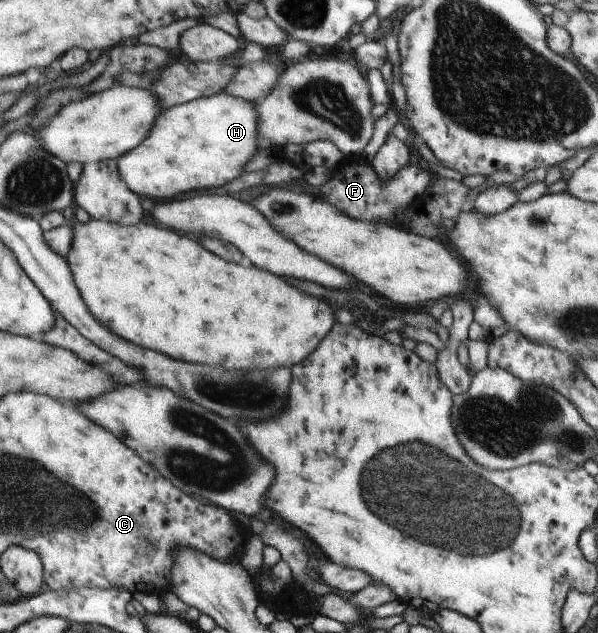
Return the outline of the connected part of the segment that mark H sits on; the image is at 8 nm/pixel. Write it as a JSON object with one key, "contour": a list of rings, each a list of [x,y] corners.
{"contour":[[[220,93],[165,108],[154,122],[146,140],[138,144],[138,148],[120,156],[116,162],[120,178],[134,194],[146,196],[150,200],[162,200],[178,192],[210,190],[216,186],[224,186],[224,180],[231,182],[244,174],[244,164],[259,151],[258,112],[254,110],[254,101]]]}

